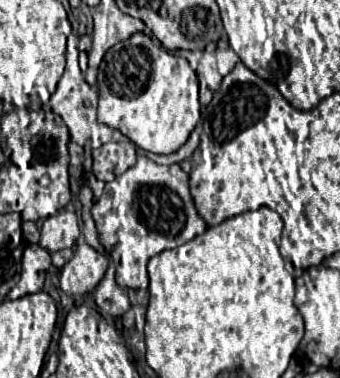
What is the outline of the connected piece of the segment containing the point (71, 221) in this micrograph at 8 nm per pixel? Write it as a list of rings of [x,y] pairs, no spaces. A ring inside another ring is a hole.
[[[63,210],[55,216],[49,216],[43,222],[39,246],[43,246],[49,252],[63,250],[63,248],[73,248],[79,234],[81,234],[81,230],[79,230],[77,214]]]

